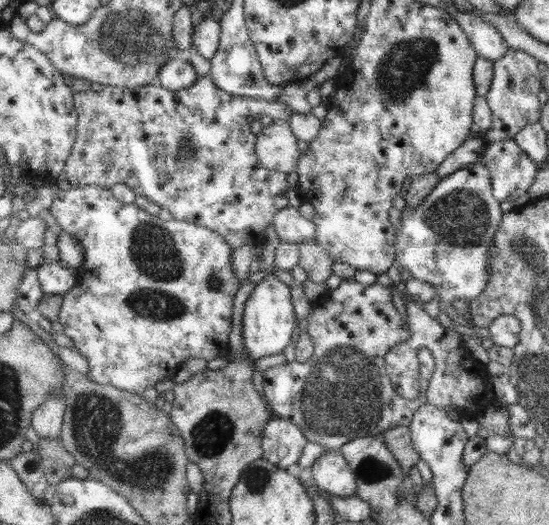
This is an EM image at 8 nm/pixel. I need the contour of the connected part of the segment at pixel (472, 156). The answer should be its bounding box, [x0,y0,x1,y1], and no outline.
[434,137,485,179]

